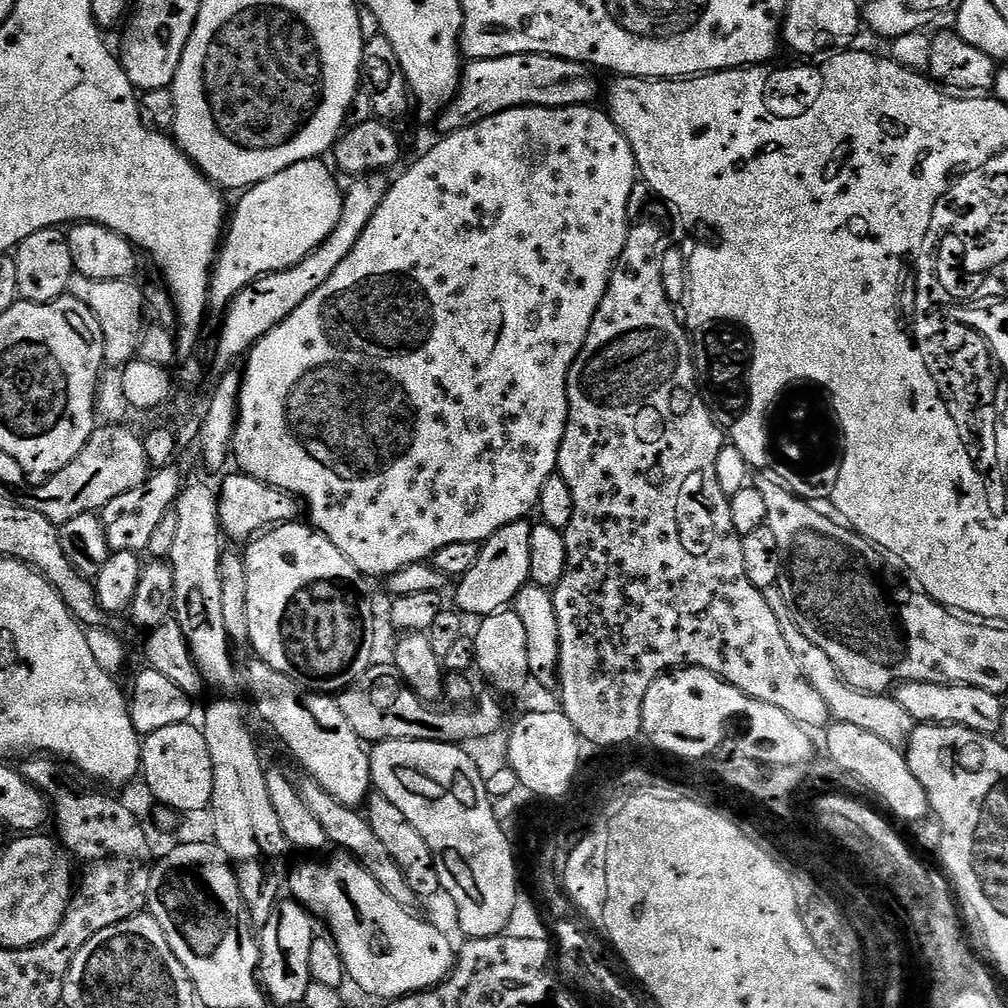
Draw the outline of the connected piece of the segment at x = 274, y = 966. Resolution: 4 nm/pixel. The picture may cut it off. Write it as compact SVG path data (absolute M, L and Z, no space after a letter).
M281 899L270 918L259 929L260 966L258 979L267 999L276 1004L303 1005L306 990L312 984L310 974L310 942L314 935L313 917L295 899Z

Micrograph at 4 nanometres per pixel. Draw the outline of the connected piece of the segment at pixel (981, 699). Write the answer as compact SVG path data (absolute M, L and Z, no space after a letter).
M906 682L895 689L894 698L898 706L906 709L906 714L914 722L922 724L957 724L966 726L975 732L999 733L1002 714L1006 711L1001 697L990 694L990 690L982 690L974 686L961 684L923 684L922 682Z

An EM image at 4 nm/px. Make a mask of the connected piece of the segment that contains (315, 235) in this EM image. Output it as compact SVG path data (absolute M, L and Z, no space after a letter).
M314 158L295 163L272 178L253 185L241 195L243 197L233 216L231 213L220 251L217 252L216 265L209 277L208 300L213 313L223 313L233 298L244 288L251 287L259 277L288 269L304 260L333 232L341 220L345 195L332 174L333 169L330 166L329 169L324 162L323 159Z

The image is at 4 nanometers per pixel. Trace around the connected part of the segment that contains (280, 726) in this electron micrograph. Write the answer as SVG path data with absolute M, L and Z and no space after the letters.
M252 658L248 664L248 692L256 703L256 712L276 731L276 736L288 747L288 752L304 767L303 775L309 780L318 782L330 798L342 802L342 806L359 809L369 799L372 786L372 757L365 741L346 722L338 706L336 696L323 692L311 692L300 684L295 684L286 674L278 674L265 660Z

